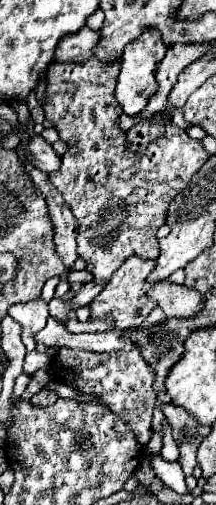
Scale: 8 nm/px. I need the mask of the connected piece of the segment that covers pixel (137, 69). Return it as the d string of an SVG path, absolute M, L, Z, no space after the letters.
M145 29L145 33L133 41L123 59L121 59L121 73L117 79L117 87L115 87L115 99L121 105L123 113L129 117L139 117L141 111L147 107L149 99L157 93L157 81L155 81L155 69L159 65L159 61L165 57L167 46L163 43L159 31L155 29Z

